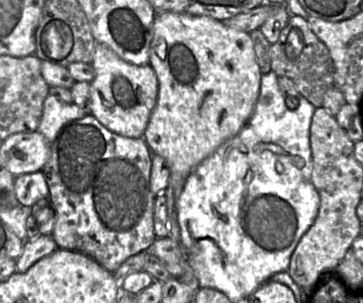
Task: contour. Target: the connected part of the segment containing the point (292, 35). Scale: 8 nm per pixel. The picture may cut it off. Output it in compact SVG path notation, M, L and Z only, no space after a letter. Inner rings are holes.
M290 16L277 42L269 49L271 71L278 77L291 79L298 92L316 109L322 107L325 92L334 86L334 64L328 48L310 29L307 21L300 16Z

